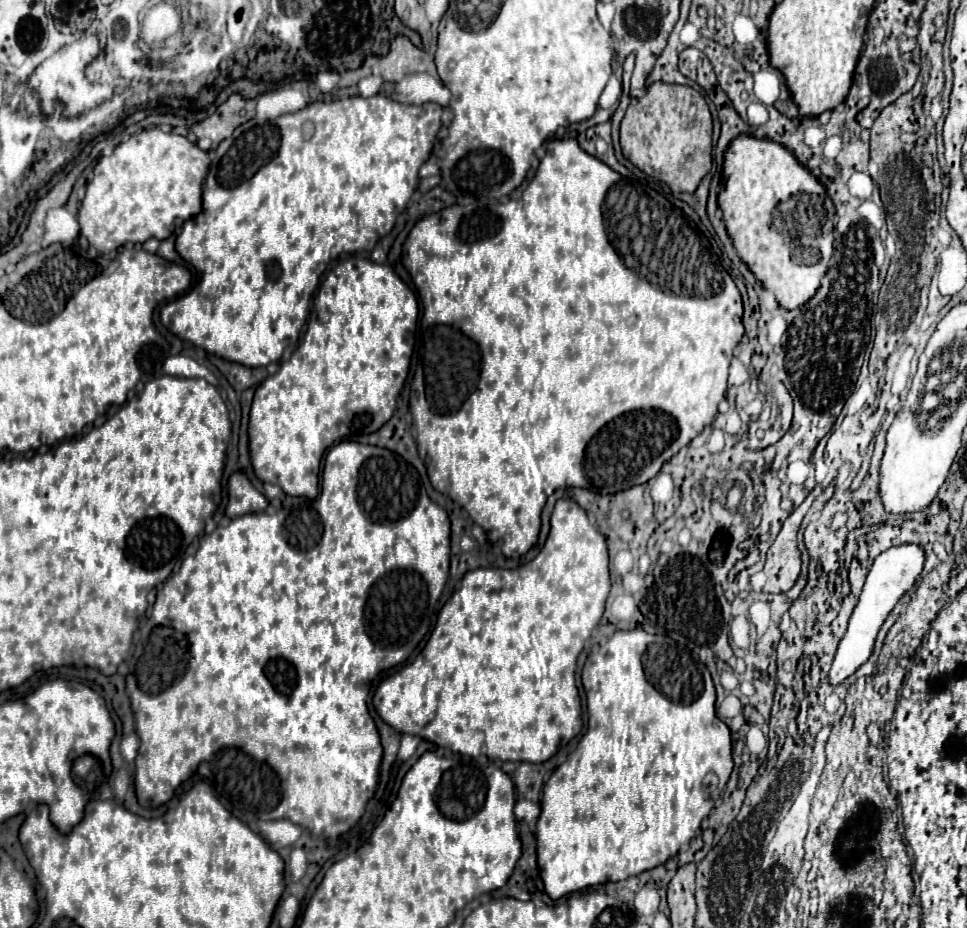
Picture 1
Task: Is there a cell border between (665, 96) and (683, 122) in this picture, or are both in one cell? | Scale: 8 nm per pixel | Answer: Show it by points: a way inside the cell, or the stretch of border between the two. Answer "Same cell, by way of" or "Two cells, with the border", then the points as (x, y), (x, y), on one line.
Same cell, by way of (672, 116)

